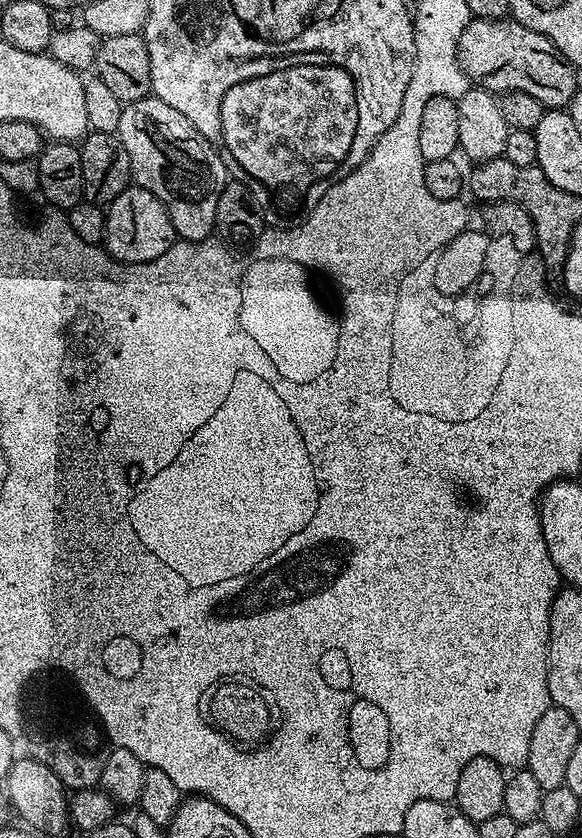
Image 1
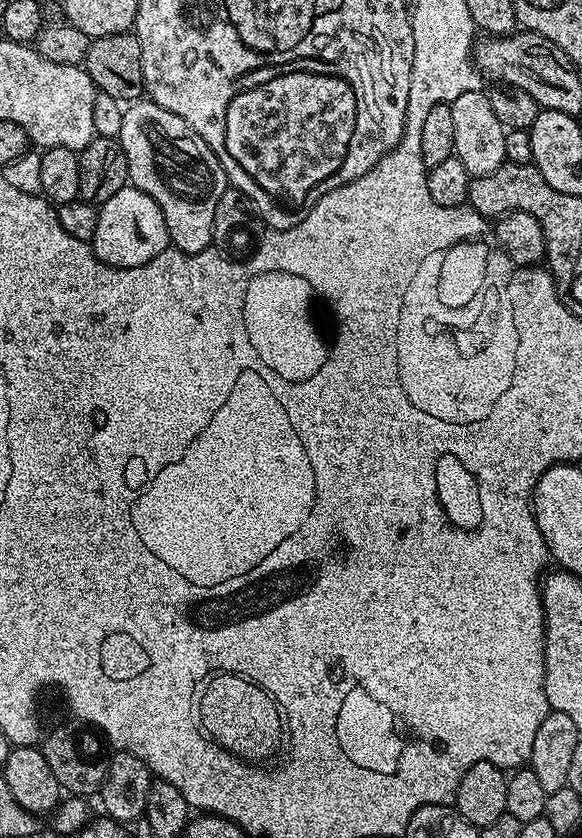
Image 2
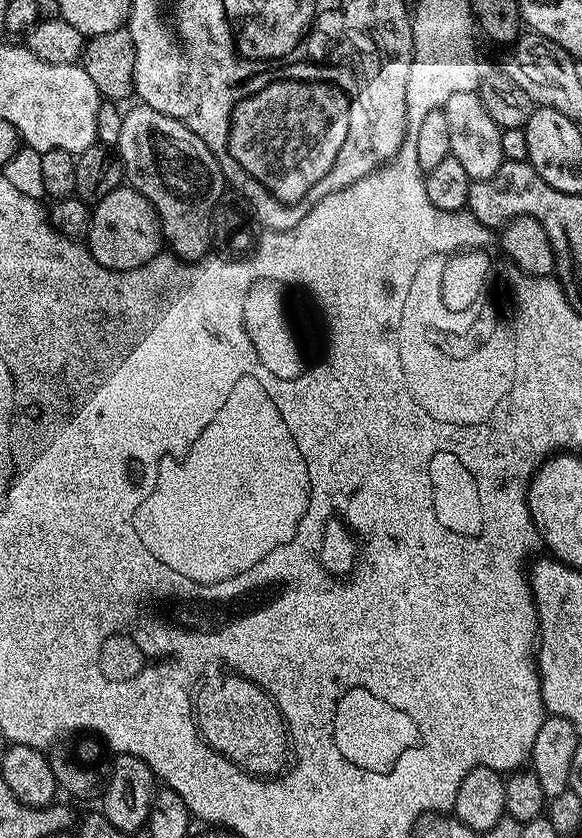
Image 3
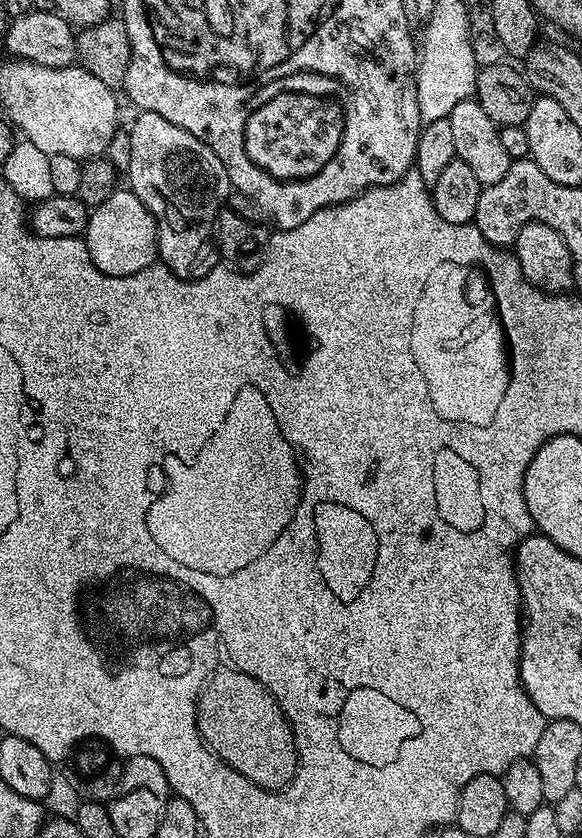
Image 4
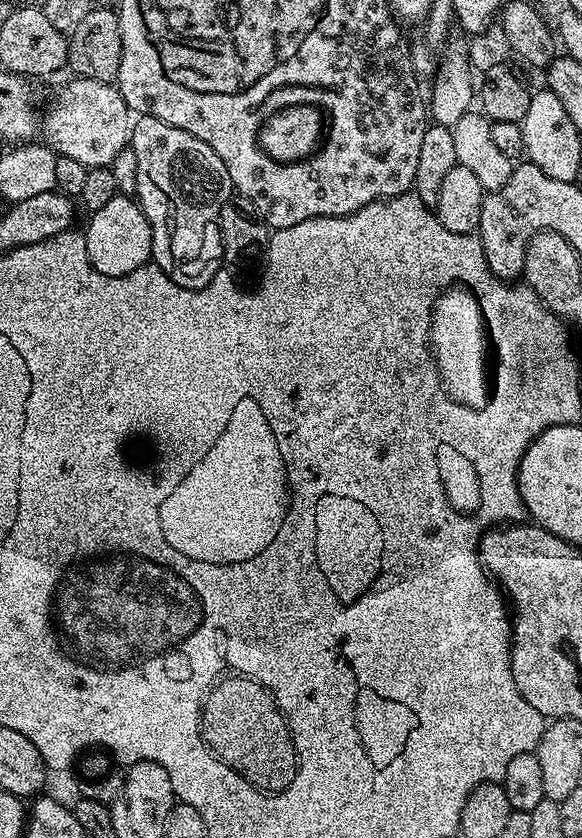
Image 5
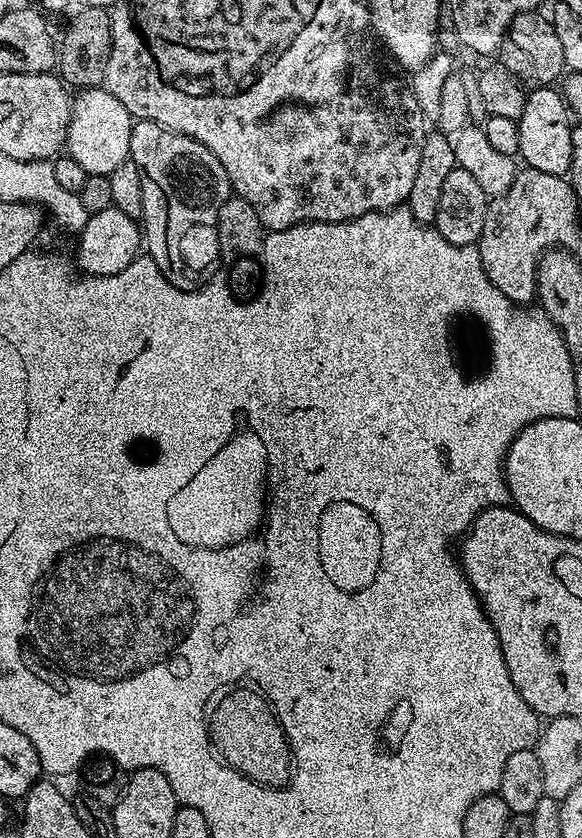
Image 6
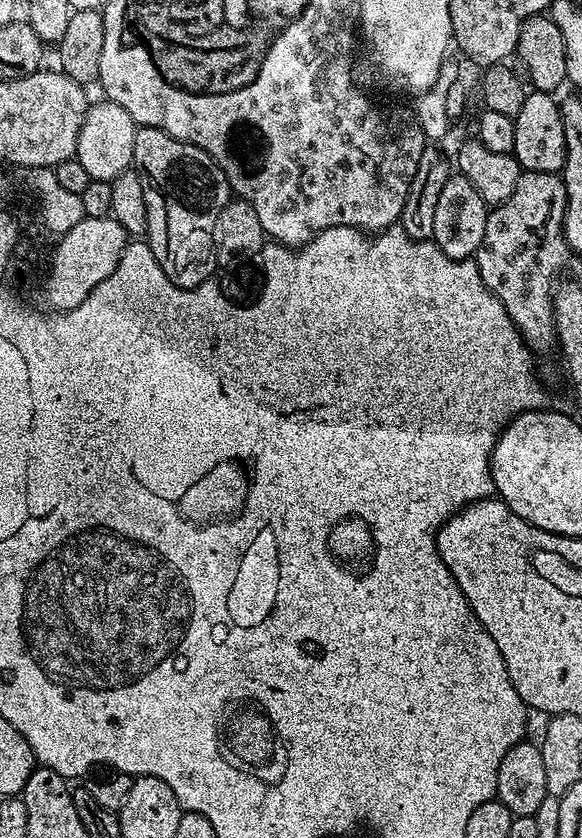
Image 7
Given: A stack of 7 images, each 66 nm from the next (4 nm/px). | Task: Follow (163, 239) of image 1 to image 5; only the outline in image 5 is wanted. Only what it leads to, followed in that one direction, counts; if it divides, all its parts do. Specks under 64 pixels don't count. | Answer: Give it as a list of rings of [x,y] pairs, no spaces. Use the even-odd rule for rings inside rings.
[[[117,194],[114,198],[110,198],[110,202],[106,202],[106,206],[102,206],[102,210],[91,213],[90,219],[92,221],[89,222],[88,228],[83,229],[83,234],[88,257],[94,266],[94,270],[98,270],[107,276],[125,276],[152,260],[150,222],[144,211],[141,210],[139,203],[131,195]]]

